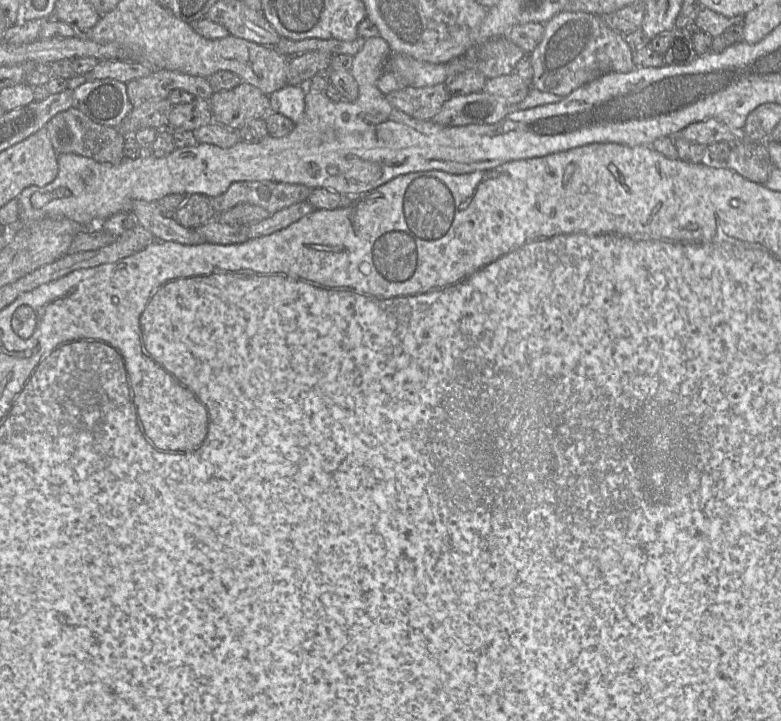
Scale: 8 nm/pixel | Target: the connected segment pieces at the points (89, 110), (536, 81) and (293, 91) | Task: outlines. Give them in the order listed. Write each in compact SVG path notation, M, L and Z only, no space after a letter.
M106 78L89 79L72 91L72 107L95 123L117 128L133 109L127 84Z
M562 11L544 23L541 42L529 55L533 68L532 89L568 96L577 88L612 72L627 73L636 68L632 61L632 49L623 39L623 34L608 27L598 15L589 12Z
M286 85L269 96L270 110L286 116L297 124L304 115L305 94L305 86Z

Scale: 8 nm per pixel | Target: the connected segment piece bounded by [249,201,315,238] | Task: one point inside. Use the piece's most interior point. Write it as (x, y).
(282, 219)

